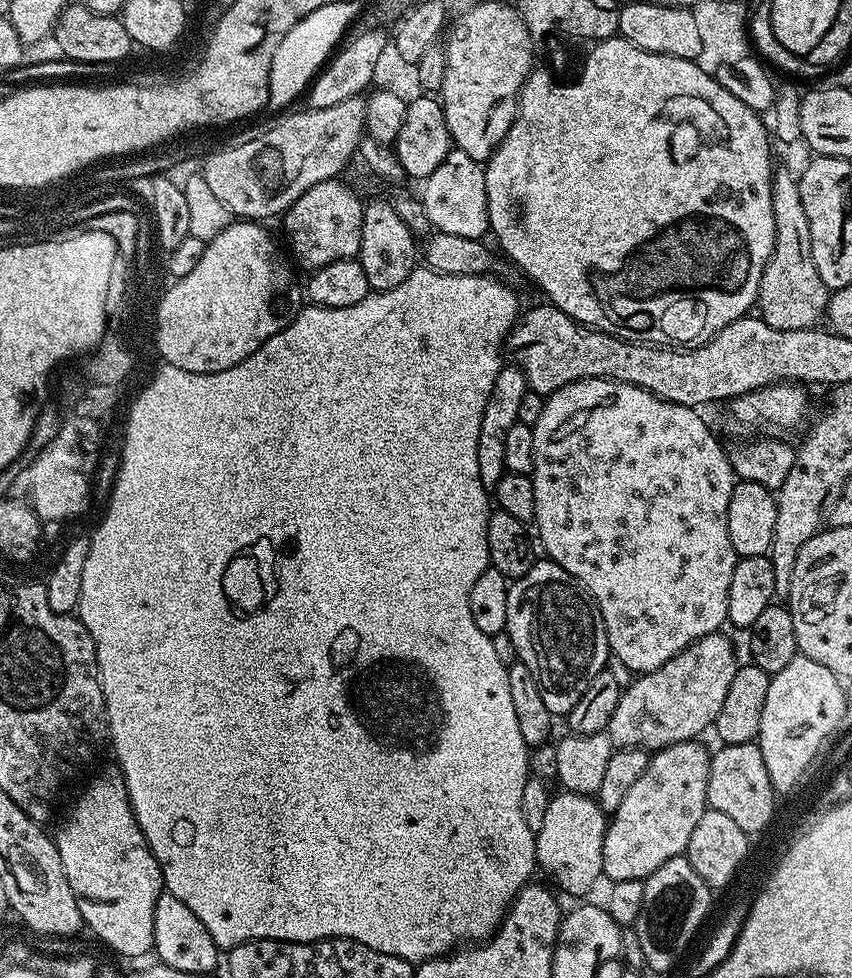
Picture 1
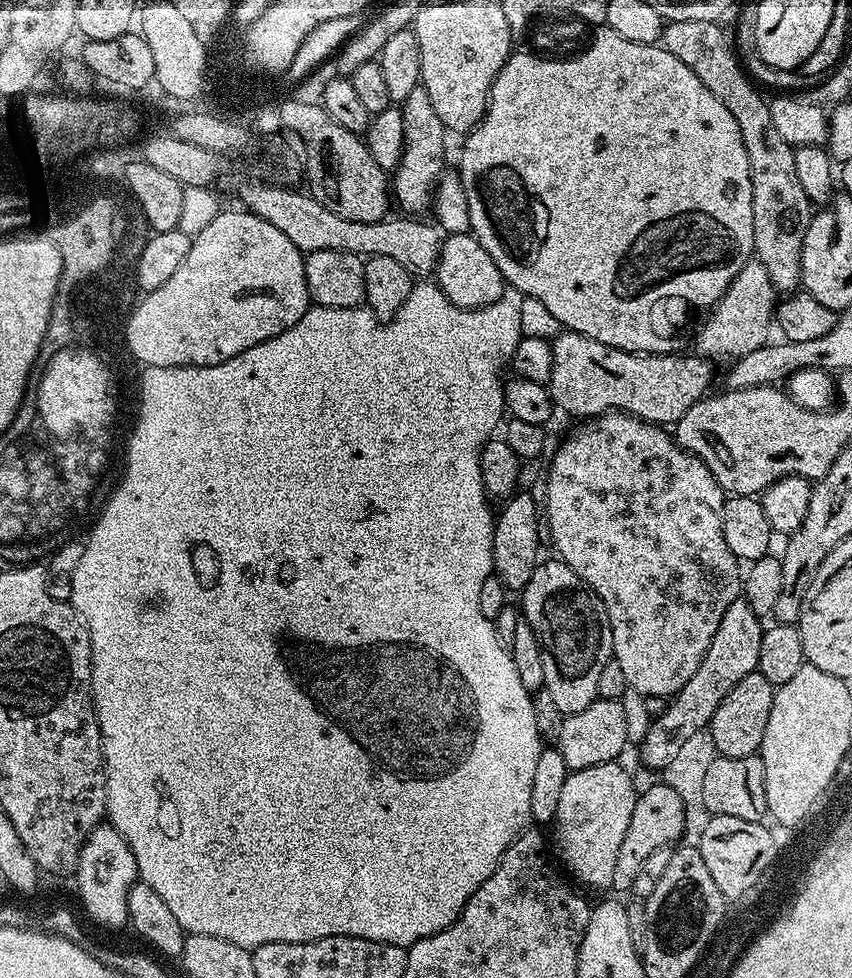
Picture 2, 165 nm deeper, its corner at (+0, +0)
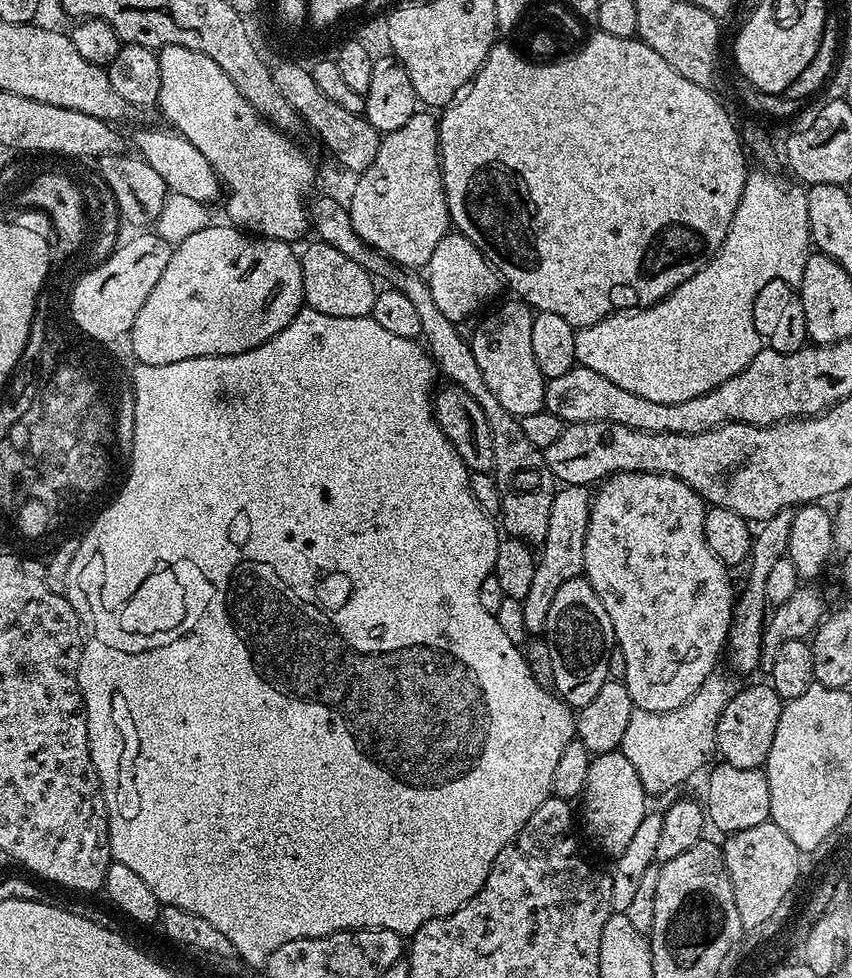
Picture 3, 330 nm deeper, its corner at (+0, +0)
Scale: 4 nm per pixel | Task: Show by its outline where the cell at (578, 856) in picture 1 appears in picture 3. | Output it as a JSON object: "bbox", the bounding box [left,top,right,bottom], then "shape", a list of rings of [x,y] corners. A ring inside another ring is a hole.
{"bbox":[582,750,648,856],"shape":[[[617,750],[599,753],[593,757],[590,774],[587,775],[586,786],[582,793],[584,816],[602,835],[602,844],[610,856],[619,855],[638,830],[639,823],[648,811],[646,799],[648,793],[635,773],[634,766],[625,755]]]}

